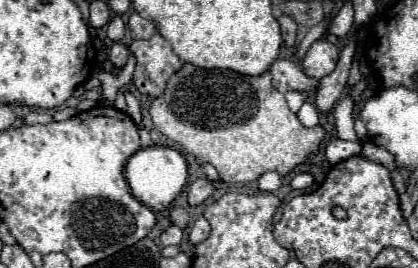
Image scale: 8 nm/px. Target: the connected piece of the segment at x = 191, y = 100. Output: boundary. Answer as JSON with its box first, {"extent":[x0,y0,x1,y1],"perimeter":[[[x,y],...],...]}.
{"extent":[150,63,324,183],"perimeter":[[[184,63],[182,69],[168,79],[164,95],[152,101],[150,115],[154,115],[154,127],[162,135],[180,143],[200,163],[210,163],[216,167],[220,179],[226,183],[250,183],[266,171],[278,171],[280,175],[286,175],[296,165],[304,163],[310,153],[316,153],[320,141],[324,139],[324,129],[320,125],[314,129],[302,127],[298,117],[288,109],[284,95],[272,89],[268,71],[258,77],[248,77],[232,71],[200,69]]]}

